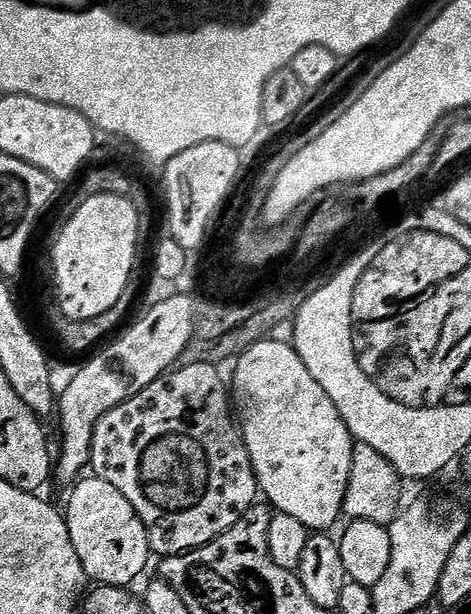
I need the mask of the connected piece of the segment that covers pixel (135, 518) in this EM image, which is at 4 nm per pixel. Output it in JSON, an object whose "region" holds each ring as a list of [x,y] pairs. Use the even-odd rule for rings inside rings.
{"region":[[[83,478],[74,485],[71,501],[65,507],[65,519],[69,538],[73,542],[73,550],[77,550],[77,558],[81,558],[81,566],[85,570],[88,581],[109,588],[127,588],[147,568],[147,563],[153,560],[151,543],[147,537],[147,528],[141,518],[129,506],[129,498],[117,490],[117,486],[109,486],[109,482],[98,478]]]}

